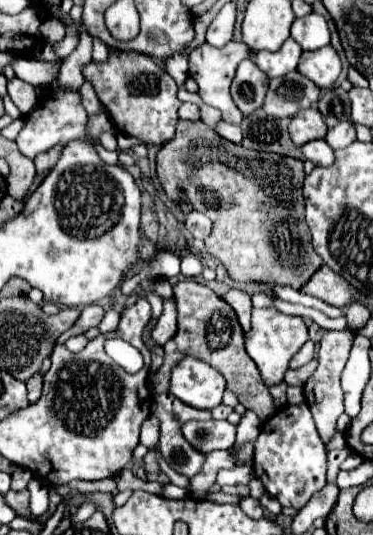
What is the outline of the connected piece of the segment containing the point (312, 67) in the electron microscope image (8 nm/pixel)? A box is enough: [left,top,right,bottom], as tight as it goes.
[298,45,340,87]

